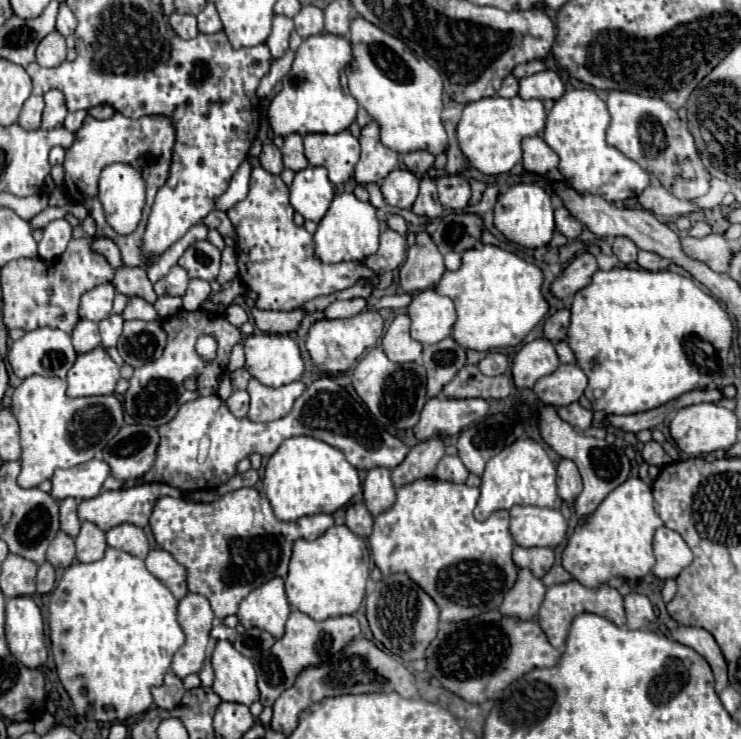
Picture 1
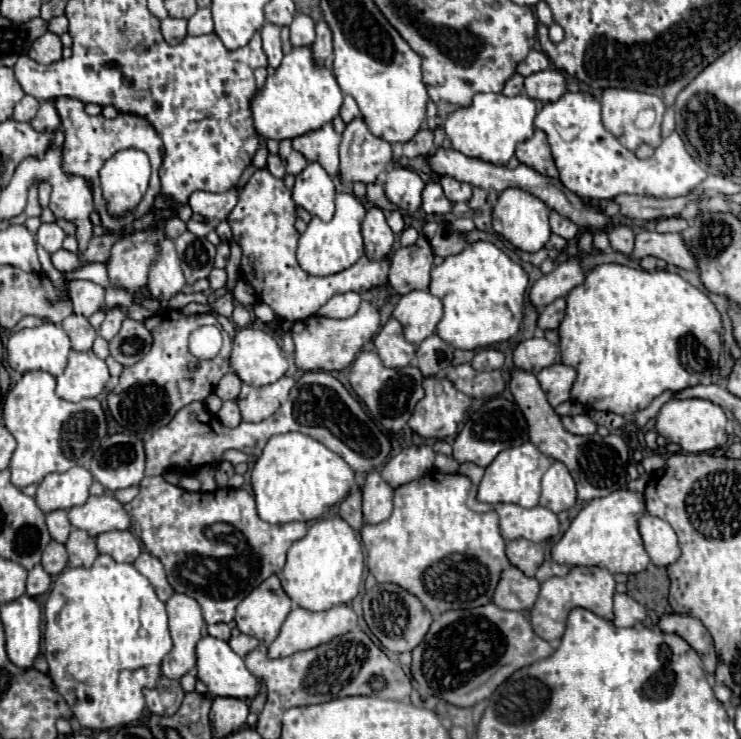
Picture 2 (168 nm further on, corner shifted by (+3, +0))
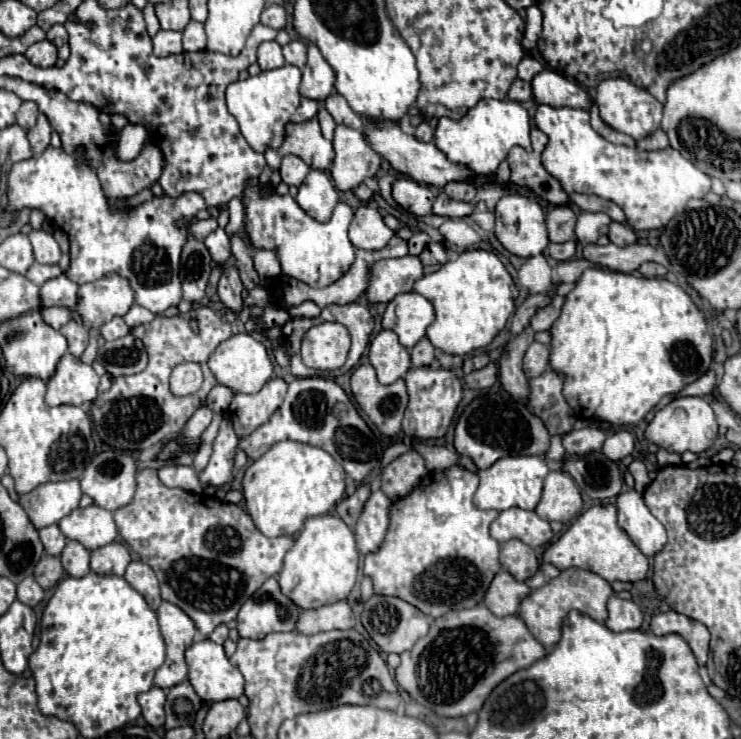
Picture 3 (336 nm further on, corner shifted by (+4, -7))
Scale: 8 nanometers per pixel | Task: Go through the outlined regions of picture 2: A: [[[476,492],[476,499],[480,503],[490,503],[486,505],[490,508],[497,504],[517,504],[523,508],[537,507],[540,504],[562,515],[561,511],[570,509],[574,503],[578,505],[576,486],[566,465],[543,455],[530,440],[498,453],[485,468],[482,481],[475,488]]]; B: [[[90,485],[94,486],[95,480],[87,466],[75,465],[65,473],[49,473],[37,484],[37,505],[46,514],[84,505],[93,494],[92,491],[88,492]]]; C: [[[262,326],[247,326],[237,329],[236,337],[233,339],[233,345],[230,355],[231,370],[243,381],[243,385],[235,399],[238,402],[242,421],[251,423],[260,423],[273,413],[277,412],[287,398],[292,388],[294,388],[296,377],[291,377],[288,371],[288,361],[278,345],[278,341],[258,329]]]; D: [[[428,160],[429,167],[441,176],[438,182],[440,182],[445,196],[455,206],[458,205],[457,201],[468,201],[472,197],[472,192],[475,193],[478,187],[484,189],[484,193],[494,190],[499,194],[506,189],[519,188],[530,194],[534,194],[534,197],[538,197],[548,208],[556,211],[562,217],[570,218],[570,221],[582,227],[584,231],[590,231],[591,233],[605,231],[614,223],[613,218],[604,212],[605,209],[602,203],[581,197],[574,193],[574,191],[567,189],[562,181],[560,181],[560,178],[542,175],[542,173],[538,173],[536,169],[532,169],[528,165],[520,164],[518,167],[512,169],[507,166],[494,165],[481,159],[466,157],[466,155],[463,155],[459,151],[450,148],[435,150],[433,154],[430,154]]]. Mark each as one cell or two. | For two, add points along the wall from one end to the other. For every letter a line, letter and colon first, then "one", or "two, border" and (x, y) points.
A: two, border (552, 460), (541, 477), (539, 503)
B: one
C: two, border (289, 374), (280, 376), (269, 384), (259, 386), (243, 383)
D: two, border (441, 176), (452, 176), (467, 182), (474, 190)

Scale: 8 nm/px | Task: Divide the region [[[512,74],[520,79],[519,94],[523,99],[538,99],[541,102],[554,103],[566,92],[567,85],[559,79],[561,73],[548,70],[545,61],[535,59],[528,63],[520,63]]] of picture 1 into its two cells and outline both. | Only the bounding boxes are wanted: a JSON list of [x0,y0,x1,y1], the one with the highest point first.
[[512,59,548,80],[519,70,567,103]]

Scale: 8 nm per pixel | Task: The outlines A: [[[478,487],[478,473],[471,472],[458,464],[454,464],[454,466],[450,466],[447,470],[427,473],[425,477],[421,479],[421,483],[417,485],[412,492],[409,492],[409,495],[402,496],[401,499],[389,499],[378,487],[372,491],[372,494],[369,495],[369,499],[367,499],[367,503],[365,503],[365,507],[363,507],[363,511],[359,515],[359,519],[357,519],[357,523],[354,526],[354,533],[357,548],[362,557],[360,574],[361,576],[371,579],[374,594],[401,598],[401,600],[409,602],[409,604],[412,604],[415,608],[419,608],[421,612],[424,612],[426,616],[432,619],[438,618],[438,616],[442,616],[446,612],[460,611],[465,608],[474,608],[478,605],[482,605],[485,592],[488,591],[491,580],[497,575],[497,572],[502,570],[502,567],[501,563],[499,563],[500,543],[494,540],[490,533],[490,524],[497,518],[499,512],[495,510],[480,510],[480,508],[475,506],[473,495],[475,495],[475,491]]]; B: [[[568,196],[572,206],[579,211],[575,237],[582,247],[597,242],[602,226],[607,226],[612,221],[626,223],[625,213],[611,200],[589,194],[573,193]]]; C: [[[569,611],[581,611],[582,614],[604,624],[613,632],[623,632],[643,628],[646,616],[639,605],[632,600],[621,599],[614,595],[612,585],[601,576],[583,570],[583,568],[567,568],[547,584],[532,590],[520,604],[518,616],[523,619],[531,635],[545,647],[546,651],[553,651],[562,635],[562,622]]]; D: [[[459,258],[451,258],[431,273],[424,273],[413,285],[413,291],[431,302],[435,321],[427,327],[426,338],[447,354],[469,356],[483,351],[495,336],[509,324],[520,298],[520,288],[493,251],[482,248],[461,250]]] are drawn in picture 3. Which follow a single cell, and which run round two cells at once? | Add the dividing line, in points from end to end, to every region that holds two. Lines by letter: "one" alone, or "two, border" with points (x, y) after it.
A: two, border (393, 500), (389, 508), (389, 524), (384, 538), (376, 551), (361, 556)
B: two, border (579, 212), (603, 212), (611, 221)
C: two, border (613, 595), (608, 598), (605, 606), (607, 612), (605, 622)
D: one

